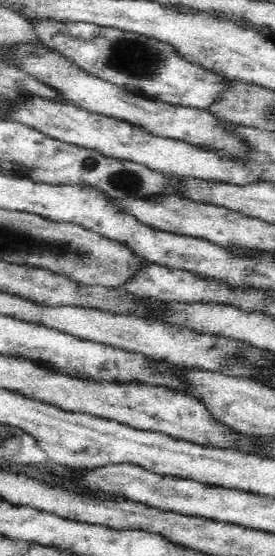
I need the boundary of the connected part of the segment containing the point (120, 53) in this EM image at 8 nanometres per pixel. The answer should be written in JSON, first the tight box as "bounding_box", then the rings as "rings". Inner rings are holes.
{"bounding_box":[28,16,226,109],"rings":[[[36,16],[28,19],[45,47],[61,53],[88,74],[133,94],[173,105],[206,109],[226,87],[225,79],[187,62],[169,43],[84,20],[36,19]]]}

